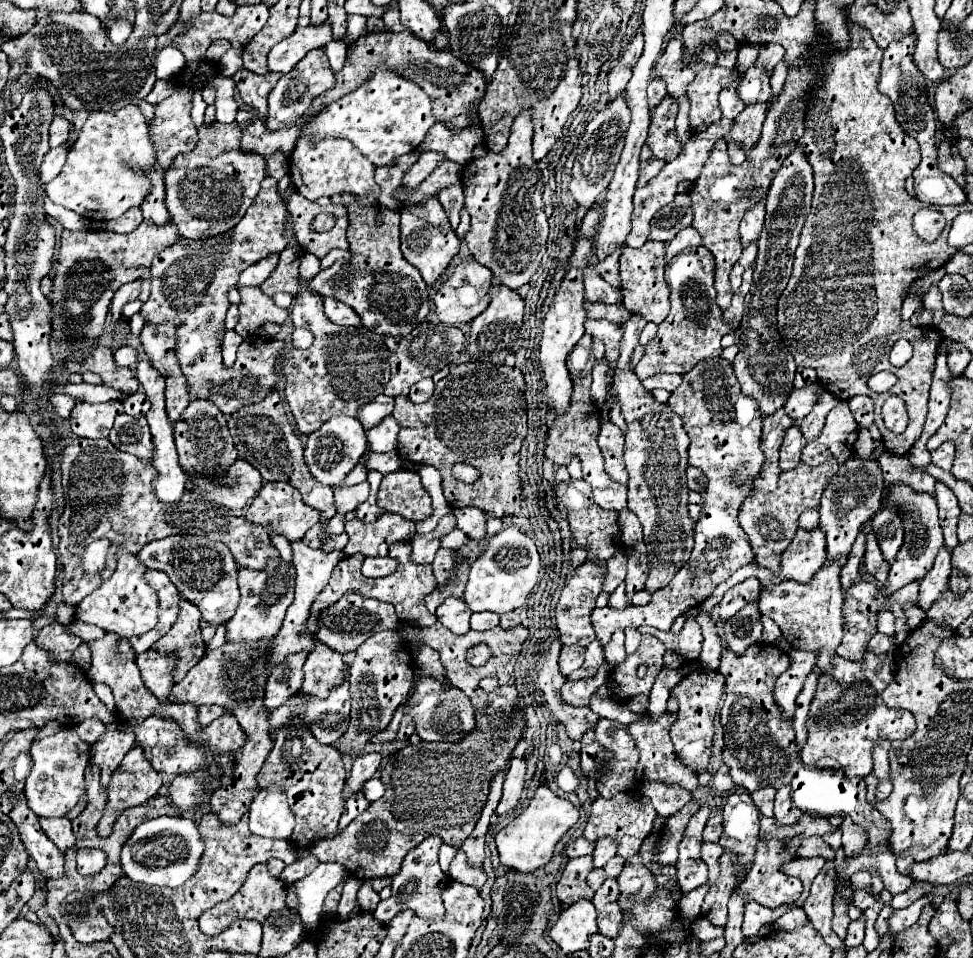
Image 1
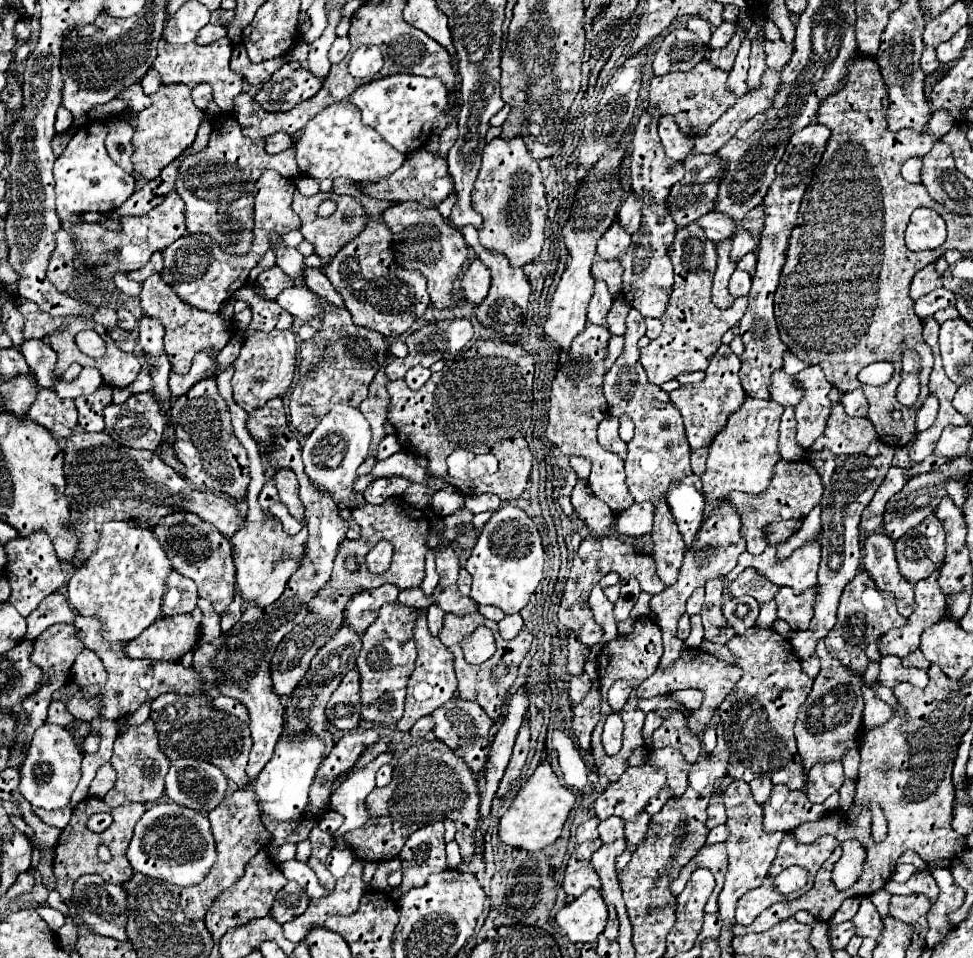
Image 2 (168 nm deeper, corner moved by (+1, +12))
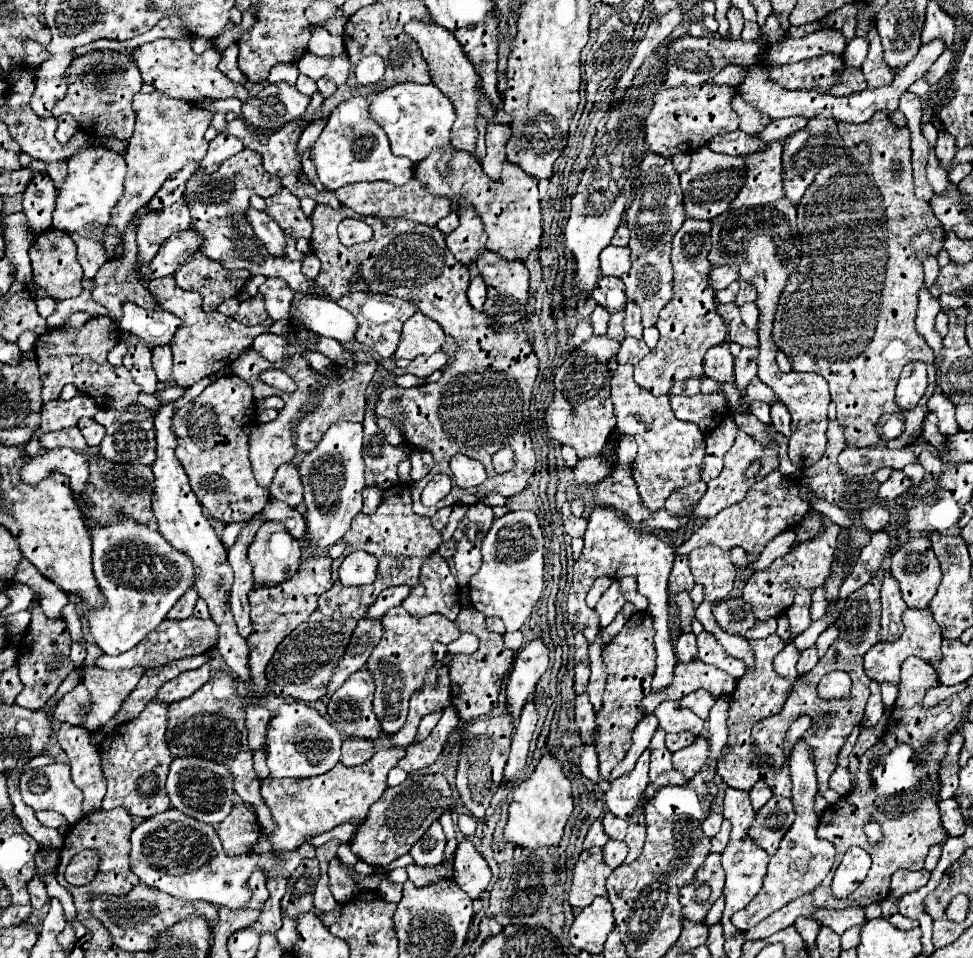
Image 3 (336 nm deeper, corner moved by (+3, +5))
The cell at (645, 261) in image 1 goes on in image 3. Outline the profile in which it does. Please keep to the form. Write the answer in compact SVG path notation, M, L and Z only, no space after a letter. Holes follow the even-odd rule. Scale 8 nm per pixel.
M647 152L641 162L641 174L635 182L635 196L627 208L627 228L631 230L631 270L621 276L629 300L635 300L643 310L643 326L655 326L657 316L671 300L673 290L673 268L671 268L671 240L685 222L681 208L683 192L679 186L679 174L673 170L671 158Z

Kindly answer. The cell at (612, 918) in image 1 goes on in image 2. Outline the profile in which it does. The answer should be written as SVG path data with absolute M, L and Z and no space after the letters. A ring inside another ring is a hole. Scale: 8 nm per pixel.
M609 905L609 917L607 917L607 927L605 927L603 935L609 941L615 941L617 935L619 935L619 919L617 919L617 911L615 911L613 905Z

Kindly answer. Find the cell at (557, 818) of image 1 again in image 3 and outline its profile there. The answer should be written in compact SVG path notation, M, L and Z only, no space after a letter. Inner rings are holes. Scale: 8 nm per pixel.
M545 754L539 760L533 774L527 780L523 780L513 792L513 800L509 804L509 822L505 826L505 838L521 848L541 848L559 844L571 812L571 782L563 772L561 762L555 756Z

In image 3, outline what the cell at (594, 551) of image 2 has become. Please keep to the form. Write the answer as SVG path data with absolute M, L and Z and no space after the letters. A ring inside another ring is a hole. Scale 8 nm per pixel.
M593 508L589 516L589 528L585 532L585 548L579 556L579 560L573 566L573 582L569 590L567 600L567 616L569 622L581 630L591 644L597 638L599 632L599 618L595 616L595 610L585 604L585 596L589 588L593 586L595 578L609 576L609 578L623 578L623 576L635 576L639 584L639 592L649 598L649 614L653 616L655 624L655 648L657 648L657 670L653 678L651 692L661 692L661 688L667 688L673 680L673 668L677 664L673 644L669 640L669 600L667 600L667 578L675 560L673 548L663 542L655 532L643 530L635 524L629 524L625 516L621 516L617 510L611 508Z

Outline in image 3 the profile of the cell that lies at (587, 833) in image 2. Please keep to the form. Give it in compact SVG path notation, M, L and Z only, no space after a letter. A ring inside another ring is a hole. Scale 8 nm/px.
M595 820L593 826L591 826L591 830L589 830L589 834L587 834L587 838L585 838L585 842L583 842L583 848L589 850L593 846L603 846L607 840L609 840L609 836L605 834L601 820Z

